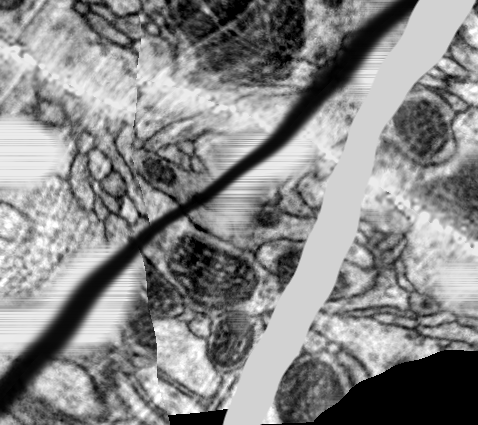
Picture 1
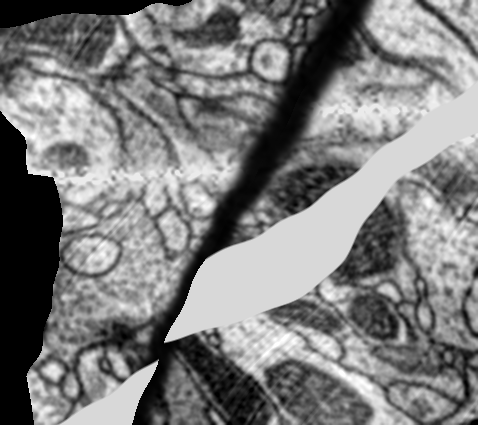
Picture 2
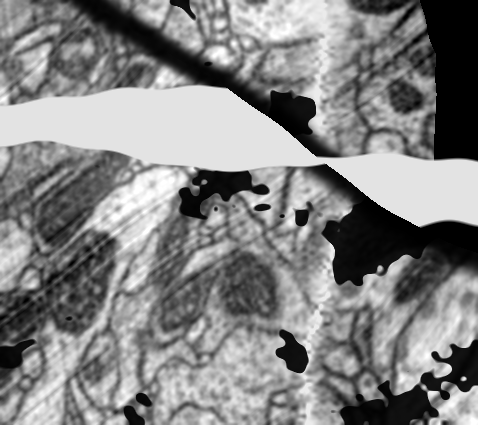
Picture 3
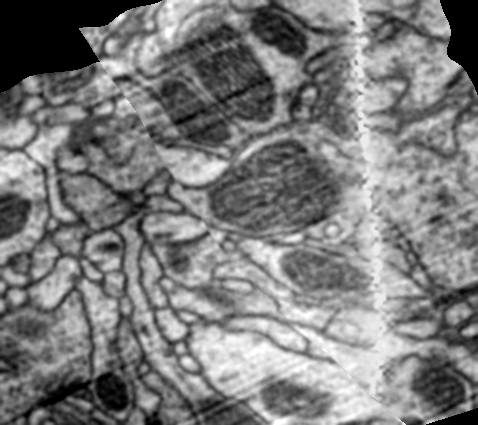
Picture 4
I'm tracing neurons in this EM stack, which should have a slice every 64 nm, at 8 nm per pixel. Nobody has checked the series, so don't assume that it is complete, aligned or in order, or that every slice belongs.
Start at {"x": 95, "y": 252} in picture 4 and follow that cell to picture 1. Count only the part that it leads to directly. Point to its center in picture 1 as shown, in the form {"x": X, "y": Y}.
{"x": 99, "y": 166}

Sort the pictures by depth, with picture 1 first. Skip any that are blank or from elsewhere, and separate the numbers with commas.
1, 3, 2, 4

